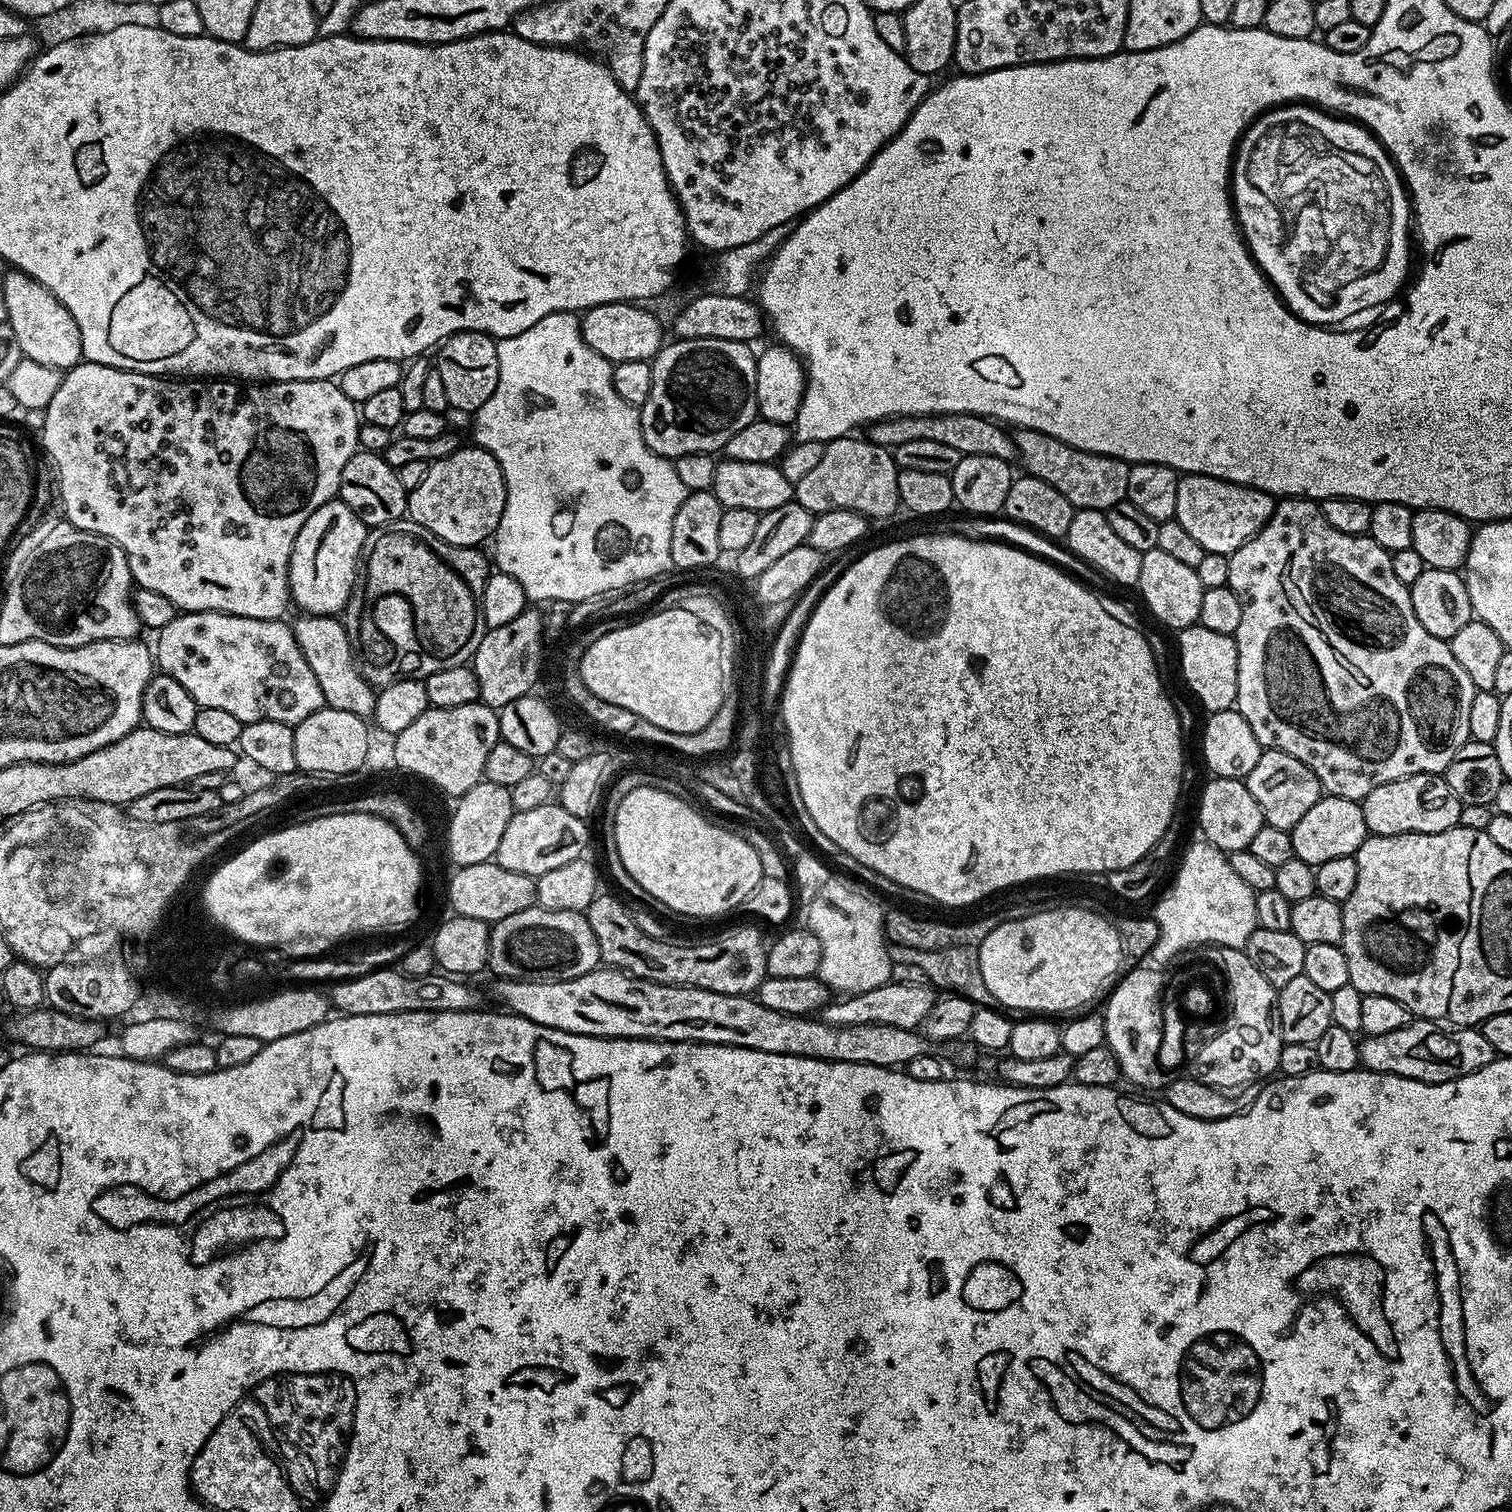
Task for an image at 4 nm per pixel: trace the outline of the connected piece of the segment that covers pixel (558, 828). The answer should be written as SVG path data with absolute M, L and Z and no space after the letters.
M556 802L538 806L538 810L513 812L506 834L502 834L502 842L498 842L495 863L518 874L541 876L546 870L566 866L566 862L579 860L587 853L584 851L588 848L588 827L585 821L574 818L574 814L566 814Z

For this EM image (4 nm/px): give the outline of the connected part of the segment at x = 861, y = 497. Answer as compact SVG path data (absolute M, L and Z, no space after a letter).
M859 435L840 436L825 443L822 459L815 464L814 470L809 470L794 486L795 503L806 506L806 510L814 514L826 510L854 510L873 521L884 520L887 516L895 514L896 508L899 509L901 503L898 494L898 469L891 451L881 444L874 443L870 438L859 440L856 436Z

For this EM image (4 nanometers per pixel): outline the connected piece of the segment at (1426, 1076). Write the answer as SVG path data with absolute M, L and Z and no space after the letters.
M1413 1019L1412 1023L1402 1026L1402 1030L1390 1030L1390 1034L1364 1036L1360 1040L1360 1062L1369 1072L1394 1074L1427 1084L1441 1084L1474 1074L1482 1066L1490 1066L1498 1053L1490 1041L1483 1036L1479 1027L1456 1026L1451 1029L1441 1026L1435 1020Z

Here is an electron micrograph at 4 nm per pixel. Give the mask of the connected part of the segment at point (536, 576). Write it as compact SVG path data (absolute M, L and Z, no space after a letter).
M555 312L546 318L542 318L542 322L534 322L534 326L530 326L530 330L522 330L522 334L503 337L497 343L496 349L498 350L498 386L494 386L494 394L490 394L490 398L486 398L486 403L474 413L473 420L476 421L472 424L472 432L476 435L475 443L488 451L499 462L500 469L504 475L504 485L506 486L506 506L502 510L500 525L496 527L494 533L494 541L496 540L495 567L499 571L505 572L506 575L515 578L518 586L522 586L522 590L528 595L529 601L532 602L536 602L535 600L568 600L567 602L579 602L582 600L604 598L609 594L616 594L621 590L639 586L645 580L653 580L655 576L665 575L669 571L667 568L671 569L673 567L672 555L670 554L670 530L674 526L674 514L678 514L678 506L682 506L682 502L684 501L686 489L682 486L682 481L678 479L675 463L669 457L654 454L654 450L650 450L650 446L646 446L646 442L642 438L639 411L634 406L630 406L630 402L626 402L626 398L621 398L618 395L618 390L614 390L614 378L612 377L614 365L612 361L602 358L602 354L590 350L590 346L582 338L582 334L580 333L580 316L575 312Z

